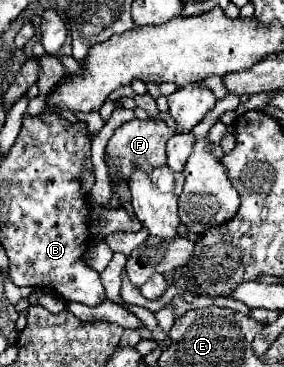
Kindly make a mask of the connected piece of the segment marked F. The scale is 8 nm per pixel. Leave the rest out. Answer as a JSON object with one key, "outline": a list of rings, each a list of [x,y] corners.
{"outline":[[[132,119],[128,123],[122,123],[114,135],[108,139],[106,145],[106,165],[108,165],[108,173],[110,175],[118,175],[118,181],[128,181],[130,175],[134,173],[134,167],[138,167],[140,171],[148,171],[152,173],[154,169],[166,165],[166,141],[172,137],[172,131],[168,129],[168,125],[164,121],[156,121],[156,119],[148,119],[148,121],[140,121],[140,119]]]}

